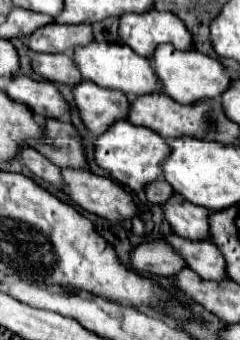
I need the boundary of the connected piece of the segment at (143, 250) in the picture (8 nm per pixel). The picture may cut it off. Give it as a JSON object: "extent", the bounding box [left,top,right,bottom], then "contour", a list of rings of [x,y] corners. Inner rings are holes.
{"extent":[130,242,184,276],"contour":[[[142,242],[130,250],[130,266],[140,274],[172,276],[184,268],[184,260],[162,242]]]}

